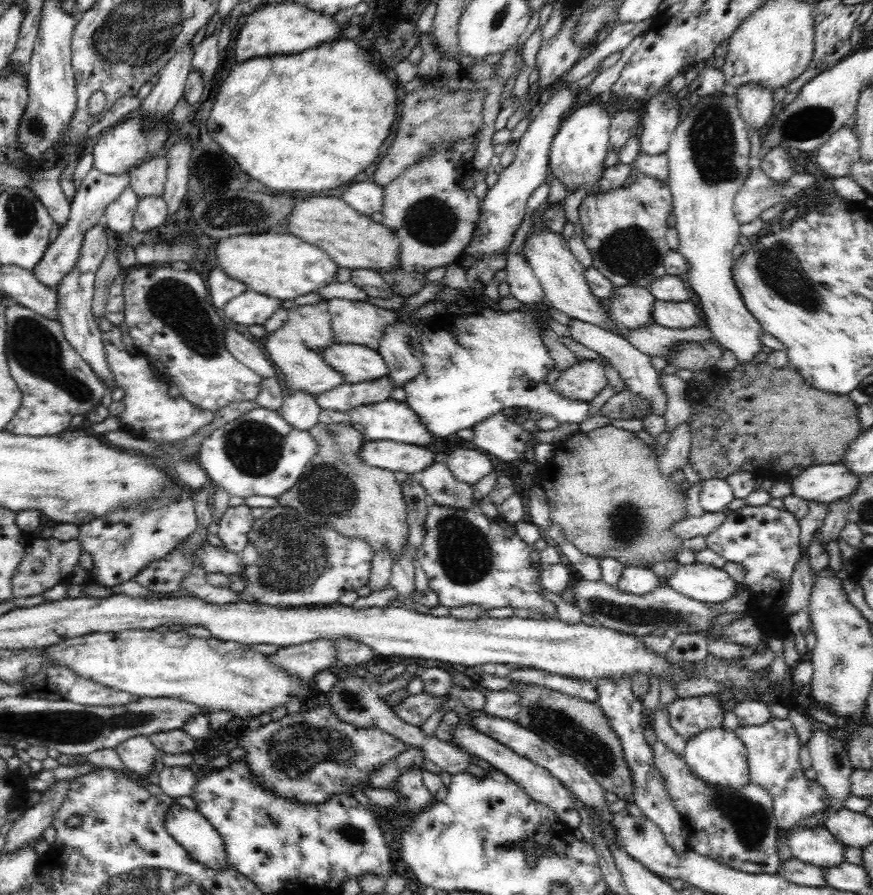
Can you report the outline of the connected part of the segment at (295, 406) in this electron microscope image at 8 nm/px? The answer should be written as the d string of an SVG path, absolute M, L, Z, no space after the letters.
M289 392L278 409L279 415L296 431L309 431L318 424L321 410L314 401L314 395L306 392Z

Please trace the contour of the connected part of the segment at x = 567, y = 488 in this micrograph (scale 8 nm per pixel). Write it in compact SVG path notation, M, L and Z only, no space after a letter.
M611 424L595 428L587 433L576 431L572 433L565 441L555 443L554 456L552 461L541 467L540 488L546 494L547 502L550 510L550 517L556 520L556 523L562 527L564 531L564 541L569 541L574 544L574 547L588 556L595 556L604 558L604 556L611 556L616 558L618 562L622 562L625 567L628 566L648 566L654 562L668 561L670 556L676 556L680 553L682 540L671 534L671 525L677 524L680 520L688 517L686 512L686 499L683 496L681 488L673 484L671 480L663 478L659 473L659 466L657 464L657 452L653 452L649 445L644 443L642 439L636 437L636 433L628 431L627 429L616 428Z

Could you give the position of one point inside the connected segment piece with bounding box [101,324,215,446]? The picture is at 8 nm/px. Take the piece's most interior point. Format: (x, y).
(148, 412)

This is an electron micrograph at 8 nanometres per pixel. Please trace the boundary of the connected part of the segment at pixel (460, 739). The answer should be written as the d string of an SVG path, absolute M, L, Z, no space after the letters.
M460 723L460 726L454 732L454 741L452 744L456 747L462 747L466 753L474 754L474 756L486 760L491 766L509 776L532 797L532 800L545 804L550 808L570 830L578 828L581 819L578 810L574 807L572 796L568 794L568 790L564 788L564 785L558 779L554 778L552 773L548 772L548 769L526 758L522 758L522 756L514 753L504 744L476 731L474 727L468 727L468 725L462 723Z

